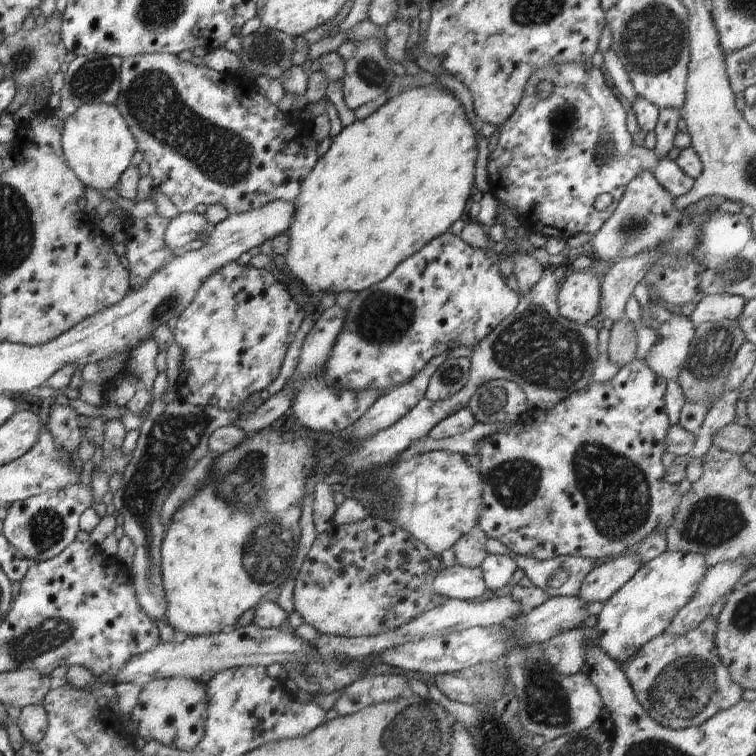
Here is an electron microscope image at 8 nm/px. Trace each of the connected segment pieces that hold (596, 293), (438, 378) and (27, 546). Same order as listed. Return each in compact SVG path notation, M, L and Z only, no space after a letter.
M575 270L572 275L563 280L557 294L560 316L583 326L599 313L601 281L598 277L599 274Z
M468 357L446 359L430 377L425 398L432 402L441 401L462 390L468 382L470 367Z
M78 484L50 489L39 495L11 503L3 522L3 535L27 559L36 562L54 558L76 540L79 518L91 507L93 494L90 484Z

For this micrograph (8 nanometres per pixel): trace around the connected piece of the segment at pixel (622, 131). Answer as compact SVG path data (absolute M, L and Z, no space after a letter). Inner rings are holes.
M564 63L555 65L546 65L543 69L536 69L531 77L528 79L525 91L521 96L521 101L516 107L516 110L512 113L512 116L508 118L502 126L500 126L498 145L492 154L489 154L489 161L487 165L488 179L490 179L490 192L498 199L499 203L504 203L506 206L513 208L517 212L518 218L523 221L522 225L526 226L526 229L531 232L540 232L540 234L547 238L559 238L567 239L577 234L590 233L595 235L602 225L612 216L614 210L616 210L618 202L622 198L626 185L641 171L649 170L657 178L657 181L674 197L678 198L680 195L686 194L694 184L694 179L690 178L687 174L684 174L683 170L676 164L676 161L668 160L668 157L660 157L655 153L655 150L648 150L644 145L634 144L632 135L628 129L626 129L626 111L624 106L612 93L610 87L608 87L605 81L604 75L600 68L593 66L589 70L586 70L584 64ZM549 80L554 84L554 90L552 96L547 100L540 100L536 95L536 87L540 81ZM606 192L612 196L613 201L609 207L604 211L598 211L594 207L594 201L596 196Z

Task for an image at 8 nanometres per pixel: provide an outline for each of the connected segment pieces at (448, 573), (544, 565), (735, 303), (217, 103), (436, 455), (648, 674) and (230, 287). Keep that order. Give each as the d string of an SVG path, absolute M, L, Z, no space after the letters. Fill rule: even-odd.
M441 566L435 573L432 586L436 594L461 601L473 601L489 593L480 567Z
M560 555L539 561L532 558L532 578L548 597L577 597L580 585L593 569L595 560L586 557Z
M706 295L688 318L695 327L702 323L719 321L721 318L737 320L746 301L740 295Z
M146 53L121 60L119 94L116 108L136 139L138 152L149 163L153 187L164 193L180 213L192 212L198 204L222 205L233 215L274 201L294 202L303 180L317 163L312 120L302 124L294 113L283 113L256 90L254 81L237 73L197 66L170 53ZM302 129L306 140L297 144L294 140Z
M428 451L427 453L422 453L421 455L414 455L410 459L406 459L405 461L398 458L394 461L394 466L391 474L392 480L395 480L397 484L396 496L395 496L395 505L392 509L388 511L380 511L380 514L376 514L375 516L380 516L382 518L386 518L386 520L392 520L394 524L402 527L405 531L408 531L414 538L423 542L428 550L434 552L434 554L442 554L446 549L451 549L456 541L464 534L468 534L469 530L472 530L476 525L478 525L478 519L481 511L481 496L482 496L482 477L480 473L476 470L472 470L472 466L468 465L463 454L453 453L448 451Z
M712 616L706 617L700 624L686 634L675 635L662 633L651 638L635 655L622 661L619 668L626 675L636 700L640 706L663 727L685 729L698 726L712 718L718 711L730 708L743 698L743 688L732 680L729 670L723 665L717 653L715 634L717 620Z
M237 261L229 262L227 265L221 266L220 270L216 270L212 273L198 289L193 301L179 314L178 321L176 322L176 328L173 333L175 342L182 348L184 352L184 358L181 363L180 374L175 382L174 389L177 394L177 398L181 401L199 406L213 406L219 409L227 411L233 410L233 408L240 404L242 400L246 400L249 396L254 394L260 394L263 390L272 386L274 379L279 375L285 354L288 347L295 339L296 333L302 324L303 318L307 313L306 308L300 308L300 306L292 299L292 296L288 292L286 283L281 283L271 272L270 267L259 269L250 265L242 265Z

